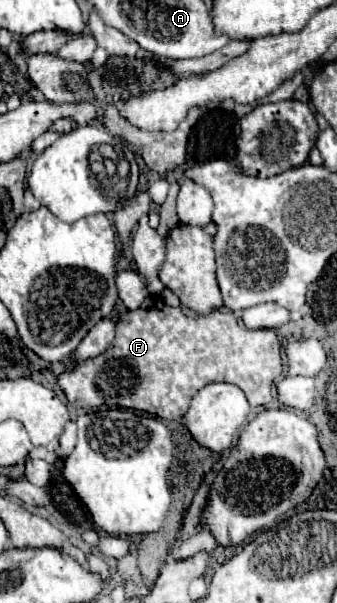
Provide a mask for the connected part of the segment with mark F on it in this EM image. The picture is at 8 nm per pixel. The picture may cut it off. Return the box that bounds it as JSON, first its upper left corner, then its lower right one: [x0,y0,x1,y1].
[58,295,282,419]

